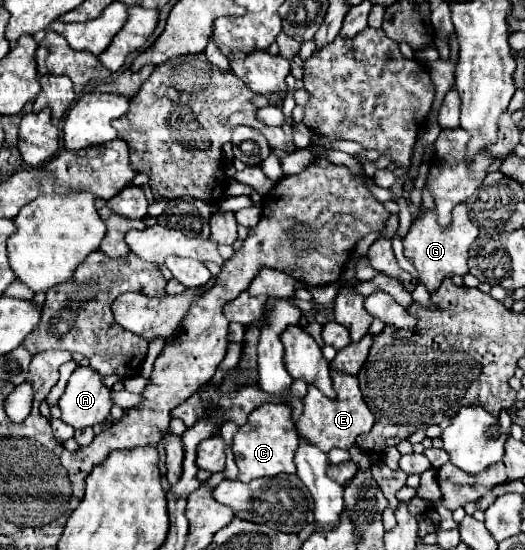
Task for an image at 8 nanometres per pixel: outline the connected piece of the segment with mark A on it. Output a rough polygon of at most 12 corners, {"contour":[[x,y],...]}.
{"contour":[[77,367],[59,399],[75,429],[103,423],[111,391],[101,375]]}

